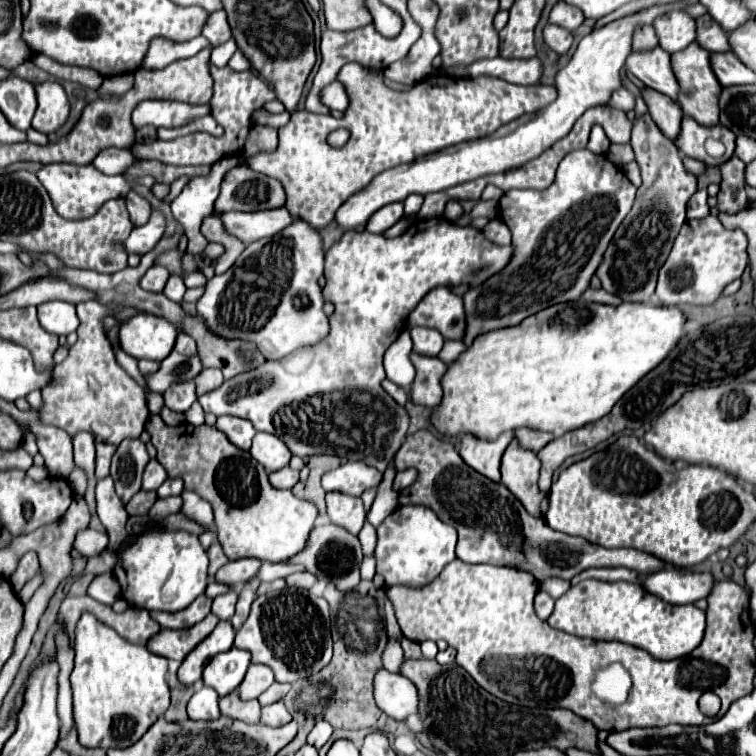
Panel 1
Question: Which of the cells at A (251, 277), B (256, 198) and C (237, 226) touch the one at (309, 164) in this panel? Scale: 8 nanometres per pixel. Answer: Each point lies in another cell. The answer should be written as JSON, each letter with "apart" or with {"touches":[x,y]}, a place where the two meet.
{"A":{"touches":[307,222]},"B":{"touches":[273,178]},"C":{"touches":[289,211]}}

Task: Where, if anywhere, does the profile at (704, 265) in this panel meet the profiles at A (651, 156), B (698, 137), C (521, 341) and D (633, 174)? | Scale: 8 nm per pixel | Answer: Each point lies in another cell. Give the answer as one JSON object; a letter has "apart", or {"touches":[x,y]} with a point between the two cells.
{"A":{"touches":[666,258]},"B":"apart","C":{"touches":[669,306]},"D":"apart"}

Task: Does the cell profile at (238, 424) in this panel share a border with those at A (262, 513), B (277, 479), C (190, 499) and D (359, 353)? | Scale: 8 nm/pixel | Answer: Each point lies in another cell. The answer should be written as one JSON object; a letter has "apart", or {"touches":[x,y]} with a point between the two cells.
{"A":{"touches":[229,439]},"B":"apart","C":"apart","D":{"touches":[241,418]}}

